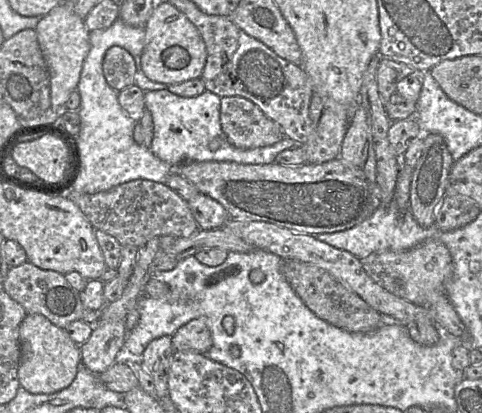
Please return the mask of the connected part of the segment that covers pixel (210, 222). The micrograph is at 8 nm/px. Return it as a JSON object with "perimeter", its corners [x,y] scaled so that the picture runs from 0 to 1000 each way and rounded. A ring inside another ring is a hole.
{"perimeter":[[[417,465],[409,467],[388,489],[415,554],[448,554],[465,547],[477,530],[463,496]]]}

